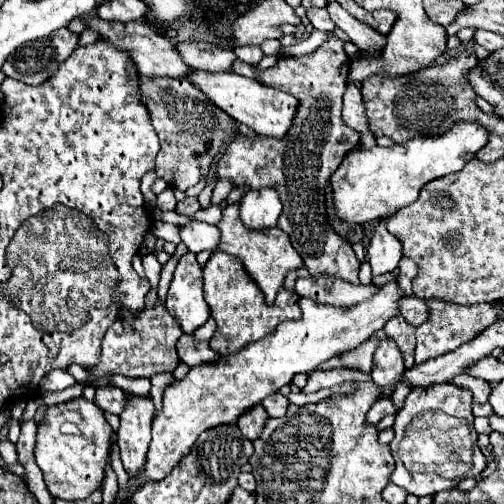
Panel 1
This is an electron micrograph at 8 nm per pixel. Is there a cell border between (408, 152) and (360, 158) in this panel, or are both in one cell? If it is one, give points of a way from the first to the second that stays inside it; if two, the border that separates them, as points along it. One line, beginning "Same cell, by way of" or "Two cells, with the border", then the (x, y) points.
Same cell, by way of (404, 160)

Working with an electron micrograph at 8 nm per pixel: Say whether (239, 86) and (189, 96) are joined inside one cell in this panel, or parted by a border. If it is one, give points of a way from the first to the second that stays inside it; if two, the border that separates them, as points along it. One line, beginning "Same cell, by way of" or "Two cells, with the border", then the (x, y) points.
Two cells, with the border (185, 78), (192, 86), (198, 87), (220, 110), (225, 111), (236, 122)

